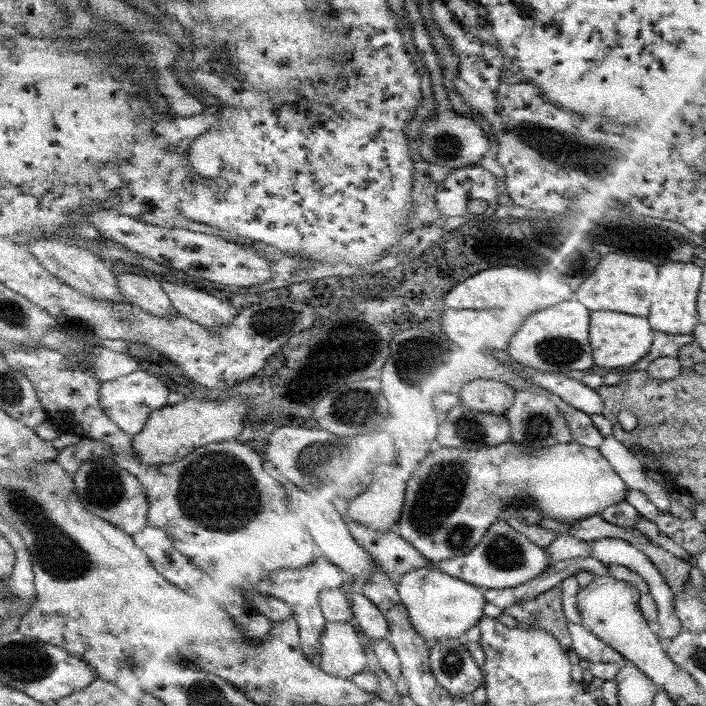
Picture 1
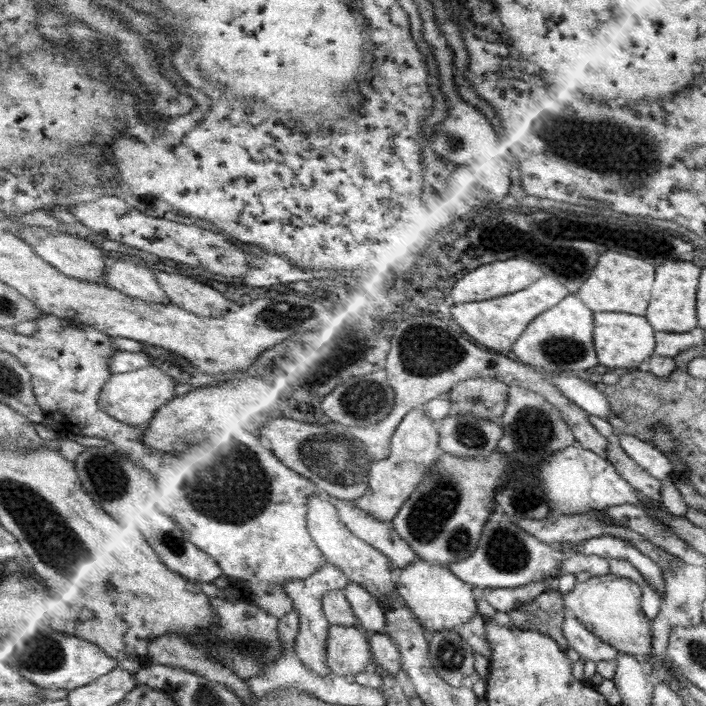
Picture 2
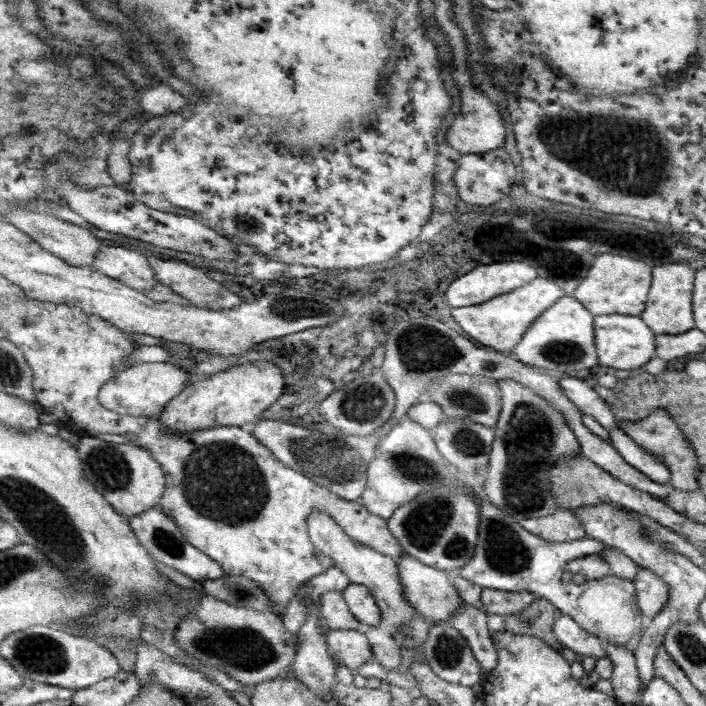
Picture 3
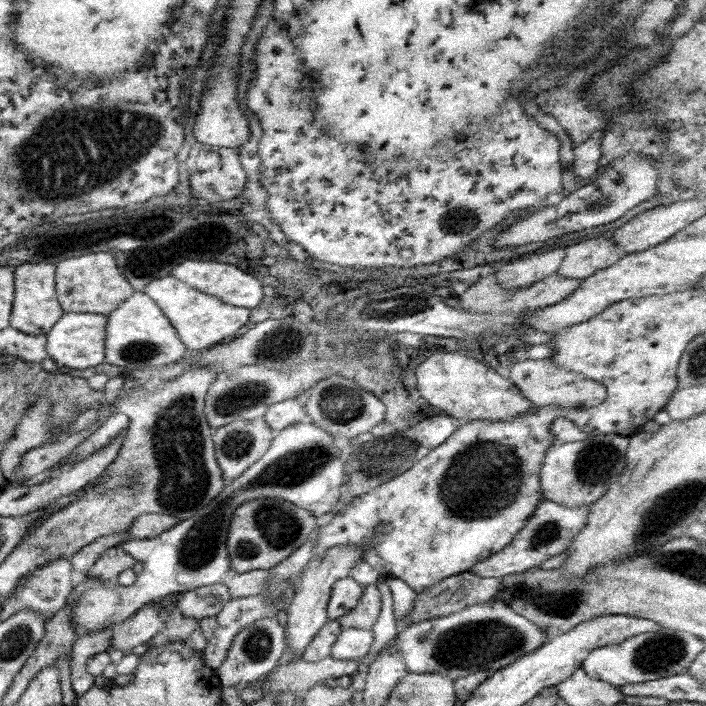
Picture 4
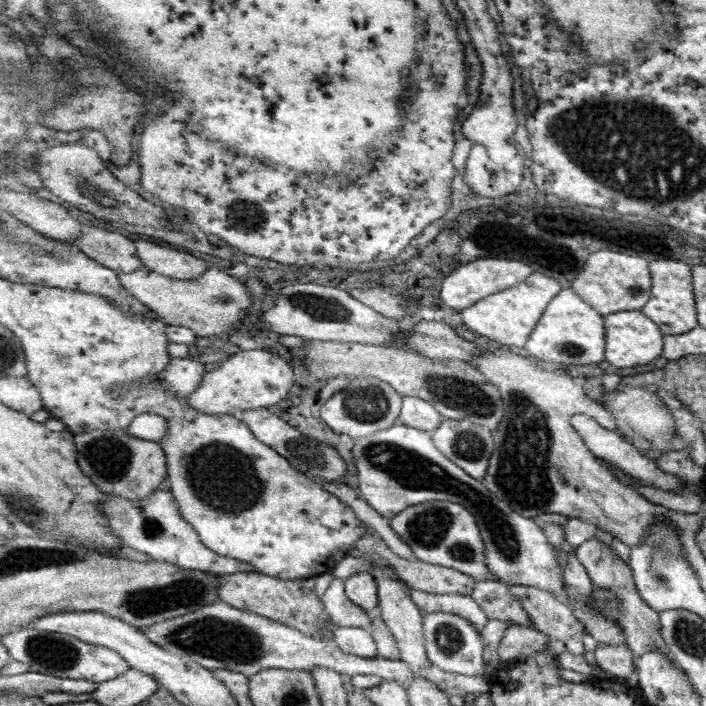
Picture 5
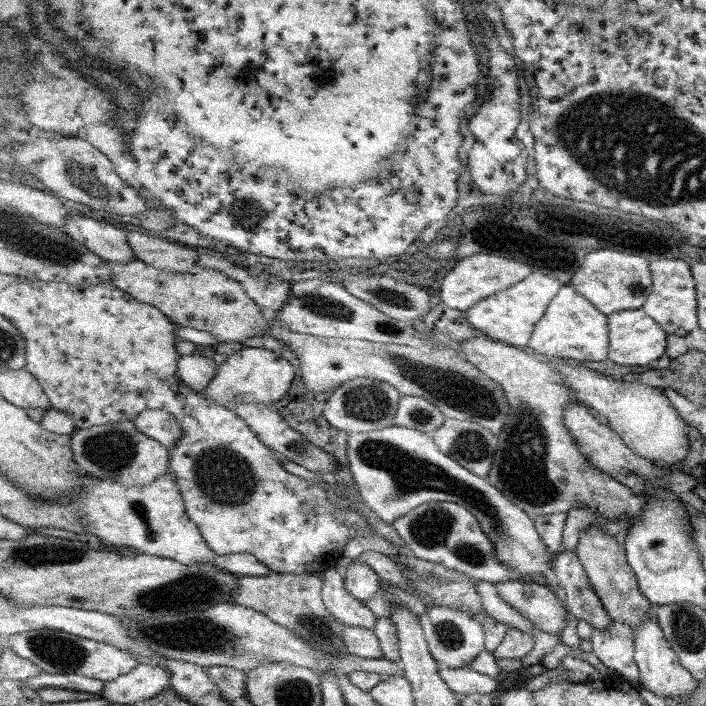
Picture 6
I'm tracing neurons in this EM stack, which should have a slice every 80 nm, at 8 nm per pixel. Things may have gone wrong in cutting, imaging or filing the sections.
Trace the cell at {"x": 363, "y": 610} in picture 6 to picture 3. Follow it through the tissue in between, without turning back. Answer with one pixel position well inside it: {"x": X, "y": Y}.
{"x": 335, "y": 610}

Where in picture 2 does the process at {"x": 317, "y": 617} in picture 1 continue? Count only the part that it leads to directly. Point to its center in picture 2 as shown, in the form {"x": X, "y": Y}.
{"x": 308, "y": 594}

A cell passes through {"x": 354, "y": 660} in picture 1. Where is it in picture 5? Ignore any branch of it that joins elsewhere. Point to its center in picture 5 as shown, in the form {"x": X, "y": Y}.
{"x": 360, "y": 642}

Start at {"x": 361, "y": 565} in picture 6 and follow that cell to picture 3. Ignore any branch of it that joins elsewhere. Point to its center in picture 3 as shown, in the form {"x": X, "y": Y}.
{"x": 367, "y": 610}

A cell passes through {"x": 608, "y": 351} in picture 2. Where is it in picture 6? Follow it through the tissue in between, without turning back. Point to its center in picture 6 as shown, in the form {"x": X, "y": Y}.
{"x": 636, "y": 340}

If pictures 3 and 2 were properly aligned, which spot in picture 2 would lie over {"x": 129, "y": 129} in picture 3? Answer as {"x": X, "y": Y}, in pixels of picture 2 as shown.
{"x": 126, "y": 132}

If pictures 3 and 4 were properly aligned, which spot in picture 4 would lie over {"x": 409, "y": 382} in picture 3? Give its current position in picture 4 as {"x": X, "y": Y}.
{"x": 296, "y": 382}

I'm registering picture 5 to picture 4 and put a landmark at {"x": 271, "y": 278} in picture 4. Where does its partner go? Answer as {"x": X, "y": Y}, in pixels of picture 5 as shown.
{"x": 434, "y": 278}

